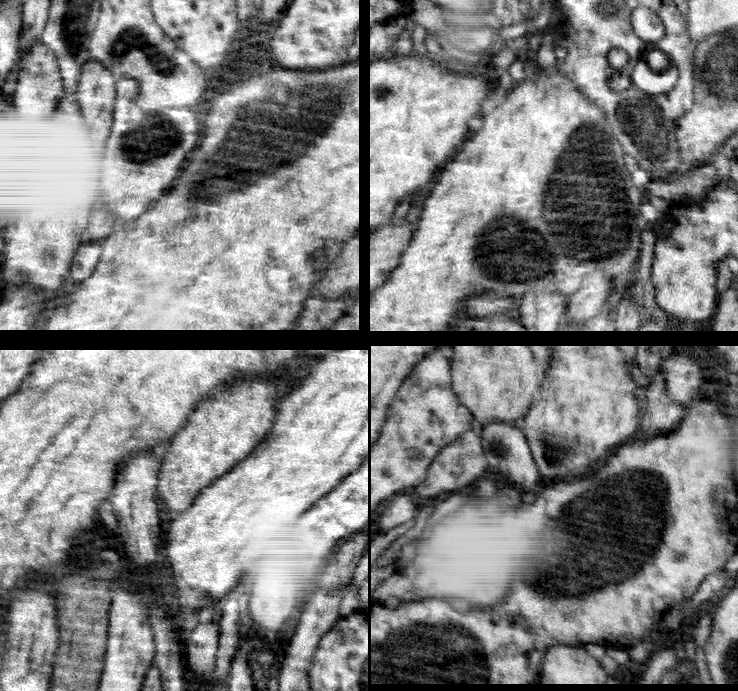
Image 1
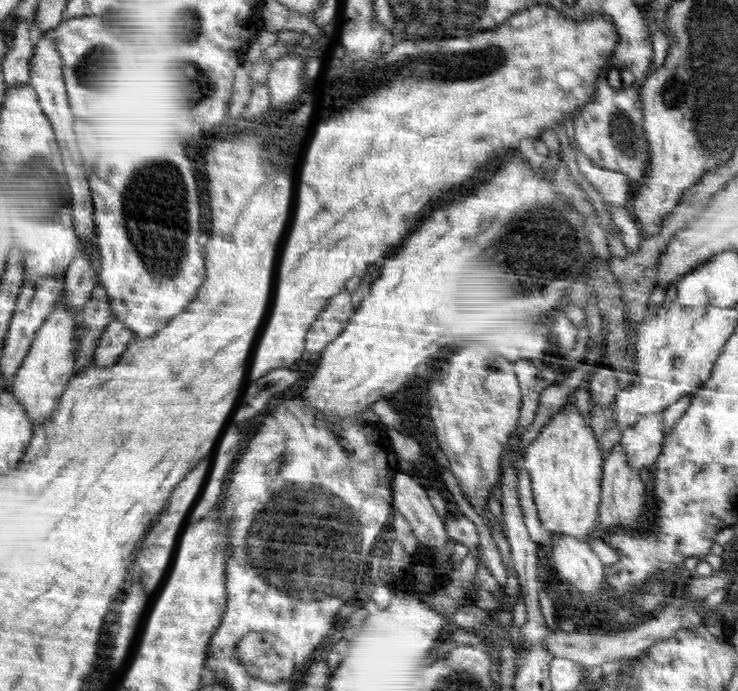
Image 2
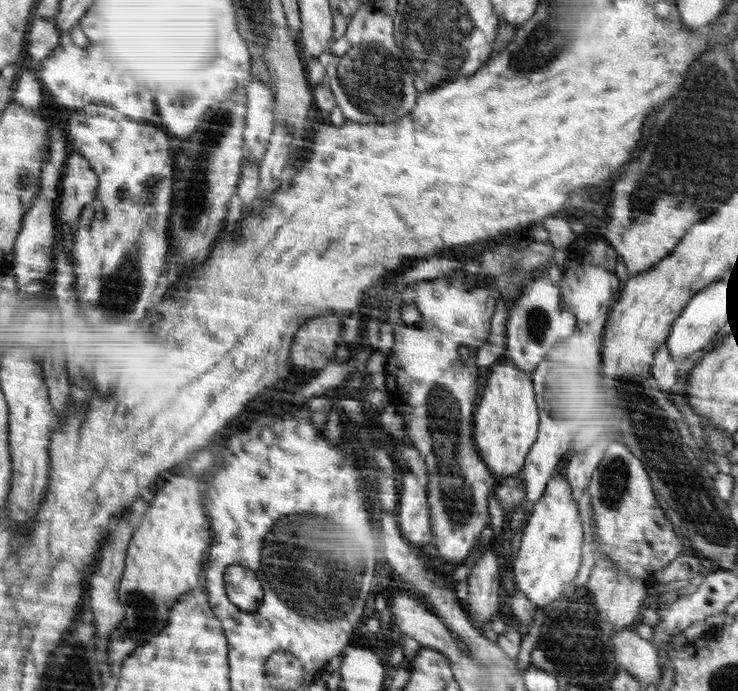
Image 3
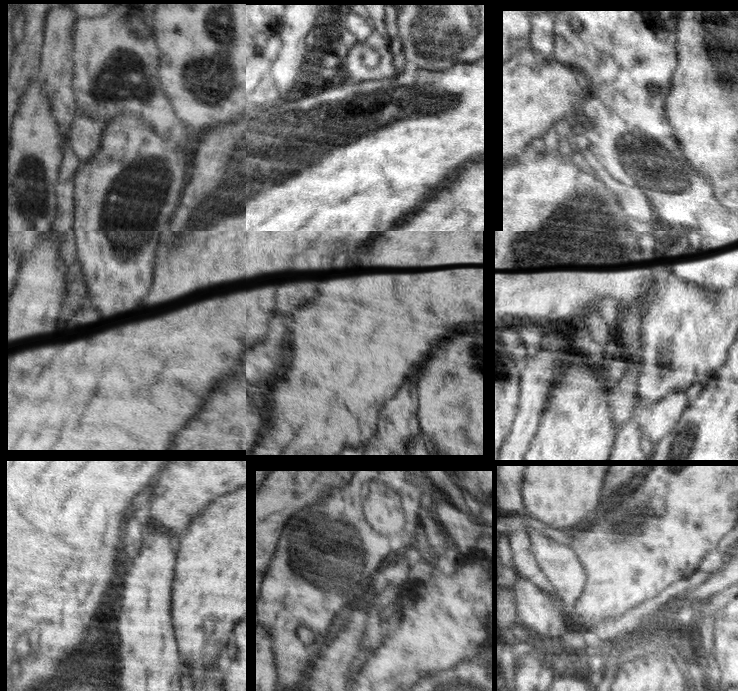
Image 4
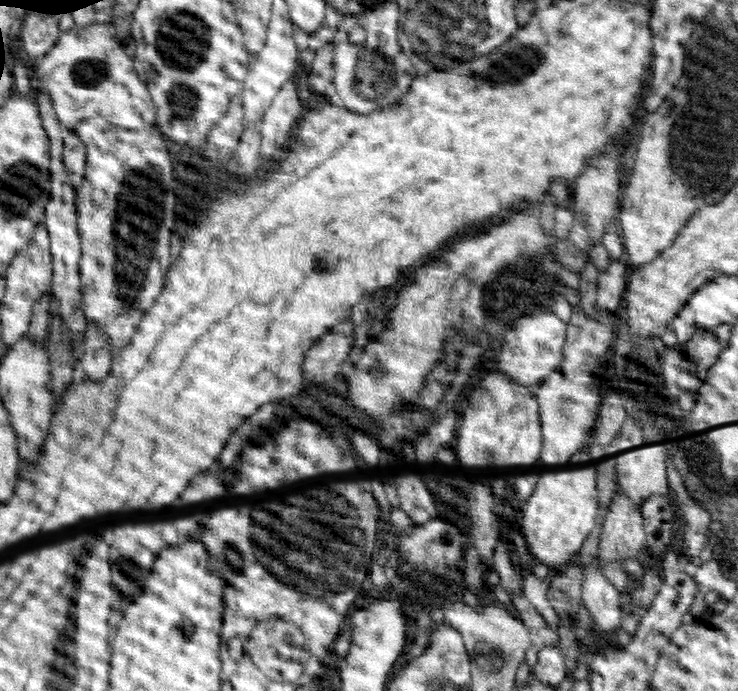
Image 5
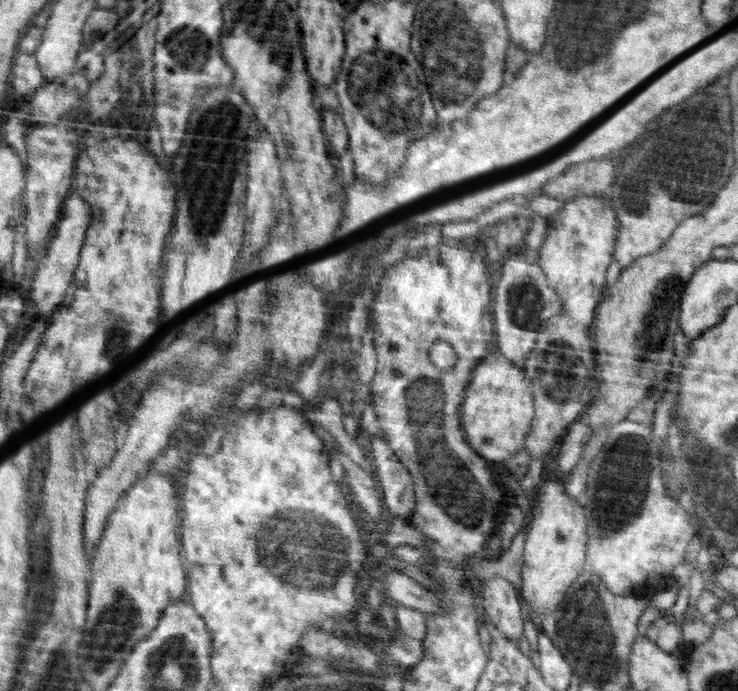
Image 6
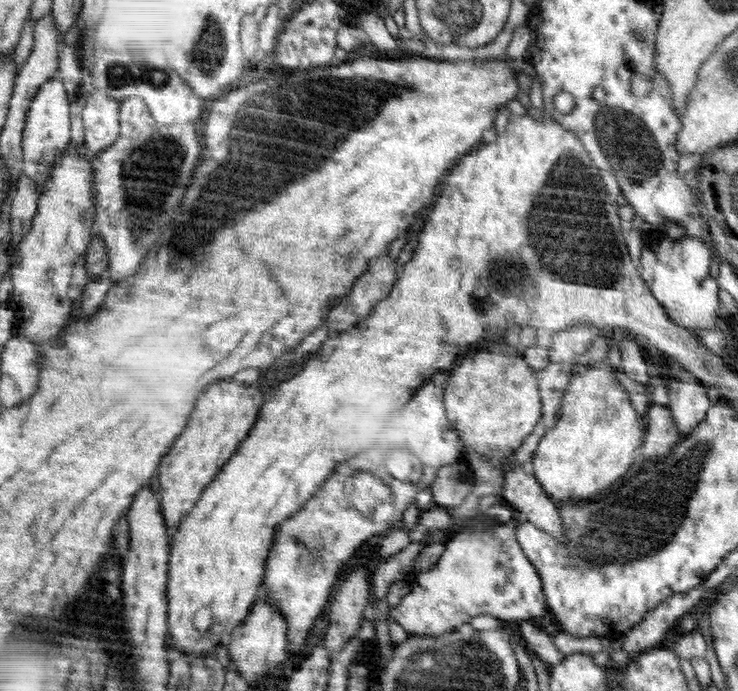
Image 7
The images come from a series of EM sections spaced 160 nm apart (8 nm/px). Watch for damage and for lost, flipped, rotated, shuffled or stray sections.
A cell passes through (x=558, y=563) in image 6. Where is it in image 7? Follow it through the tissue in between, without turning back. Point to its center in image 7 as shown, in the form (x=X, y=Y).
(x=590, y=450)

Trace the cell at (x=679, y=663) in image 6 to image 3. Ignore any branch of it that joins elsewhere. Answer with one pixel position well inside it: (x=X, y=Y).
(x=634, y=654)

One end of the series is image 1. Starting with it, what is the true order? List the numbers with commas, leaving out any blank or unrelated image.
1, 7, 4, 2, 5, 3, 6

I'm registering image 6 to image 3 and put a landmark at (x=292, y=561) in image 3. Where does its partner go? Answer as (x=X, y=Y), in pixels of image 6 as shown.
(x=282, y=544)

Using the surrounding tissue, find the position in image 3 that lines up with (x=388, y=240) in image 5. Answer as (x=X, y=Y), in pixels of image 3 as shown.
(x=394, y=228)

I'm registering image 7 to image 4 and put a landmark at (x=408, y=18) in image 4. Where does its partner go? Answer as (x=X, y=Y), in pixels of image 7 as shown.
(x=407, y=7)

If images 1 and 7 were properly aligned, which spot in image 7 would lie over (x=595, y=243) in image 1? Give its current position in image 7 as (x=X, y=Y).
(x=586, y=259)

